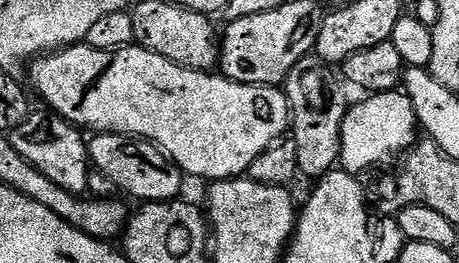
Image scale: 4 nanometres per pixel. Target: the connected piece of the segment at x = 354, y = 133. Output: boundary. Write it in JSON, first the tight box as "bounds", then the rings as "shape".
{"bounds":[341,92,419,173],"shape":[[[406,92],[373,93],[362,99],[364,101],[359,101],[356,105],[354,102],[348,108],[341,127],[341,151],[343,152],[341,165],[351,173],[363,173],[366,169],[371,169],[374,165],[389,160],[390,157],[397,156],[396,158],[398,158],[400,155],[406,154],[416,144],[415,132],[419,129],[419,117],[415,114],[414,107],[411,106],[412,98]]]}

